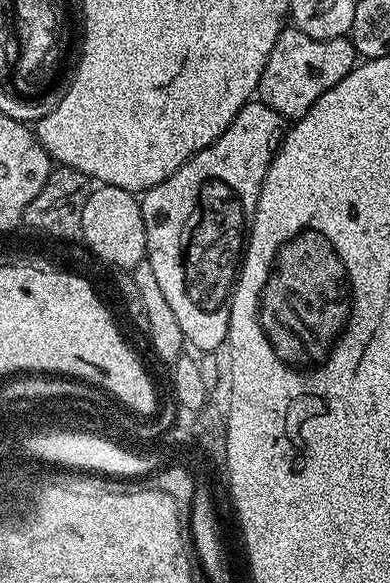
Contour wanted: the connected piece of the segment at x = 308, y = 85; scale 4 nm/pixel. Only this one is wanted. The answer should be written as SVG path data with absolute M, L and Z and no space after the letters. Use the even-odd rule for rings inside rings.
M286 28L281 31L279 40L275 40L267 64L261 69L255 94L263 104L279 112L286 120L296 120L304 116L311 104L327 92L327 88L335 88L343 76L350 74L358 62L357 49L348 37L315 40L302 30Z

